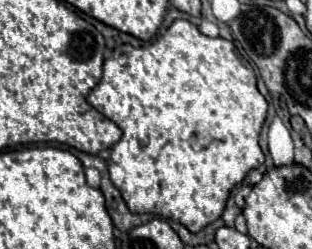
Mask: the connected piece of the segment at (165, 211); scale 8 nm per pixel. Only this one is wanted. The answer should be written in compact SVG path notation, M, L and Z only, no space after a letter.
M176 19L168 31L156 39L150 45L144 47L132 47L132 45L120 45L112 51L112 57L104 61L104 73L102 79L98 81L98 85L88 93L88 103L98 109L102 115L106 115L108 119L112 119L120 129L122 129L122 139L118 143L112 145L112 153L108 157L108 173L110 173L110 181L116 185L116 189L122 193L128 209L132 213L156 213L162 215L164 219L174 219L180 221L188 231L198 233L200 229L204 229L208 223L216 221L226 207L226 201L230 197L230 191L246 177L246 173L252 167L258 167L264 163L264 153L258 145L258 135L260 135L260 127L266 119L266 109L268 103L262 97L262 93L256 87L256 73L252 69L252 65L240 57L236 53L236 47L232 51L232 41L226 41L222 37L206 37L198 31L196 25L192 25L186 19Z

